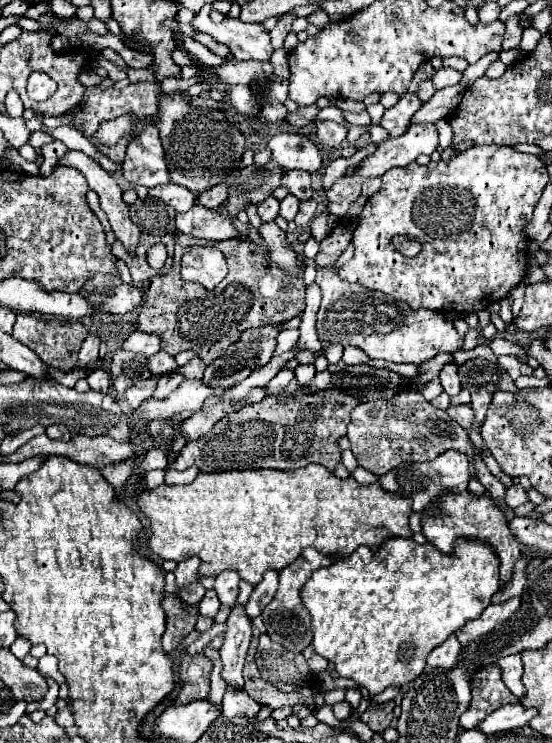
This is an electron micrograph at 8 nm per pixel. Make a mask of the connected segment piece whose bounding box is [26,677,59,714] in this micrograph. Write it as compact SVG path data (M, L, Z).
M45 677L45 679L49 686L48 692L42 700L28 703L26 713L30 714L35 710L46 711L56 704L56 700L59 697L59 685L50 677Z

